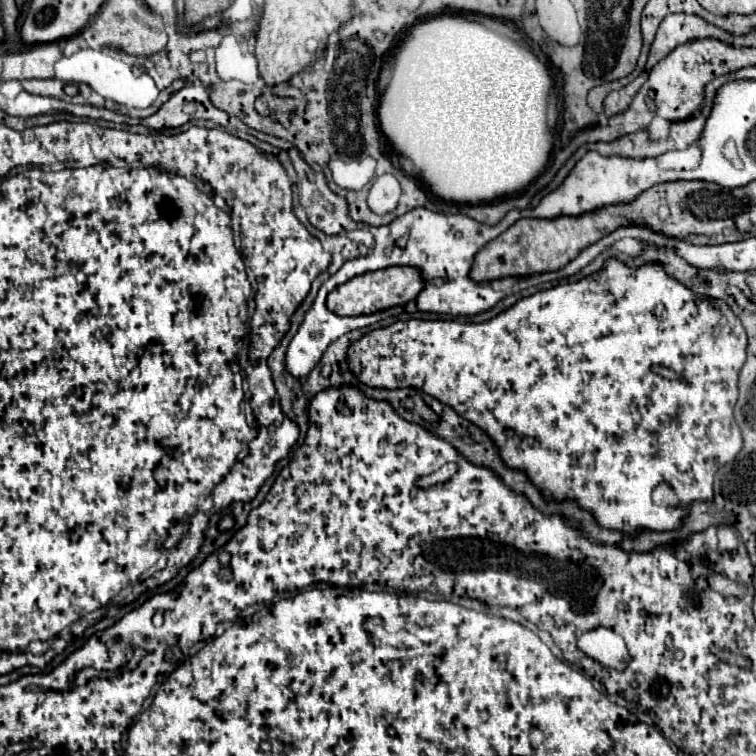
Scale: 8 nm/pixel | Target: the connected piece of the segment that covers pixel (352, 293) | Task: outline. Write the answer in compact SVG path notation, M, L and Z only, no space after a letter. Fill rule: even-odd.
M392 266L392 268L384 268L384 270L376 270L376 272L366 272L362 276L356 276L340 286L336 286L326 300L326 306L330 312L338 314L338 316L362 316L362 314L374 314L392 306L400 306L406 304L408 300L412 300L422 288L422 280L420 274L414 268L400 268L400 266Z

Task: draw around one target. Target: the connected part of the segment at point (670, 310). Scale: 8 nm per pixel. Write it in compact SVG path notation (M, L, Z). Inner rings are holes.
M608 258L600 272L590 274L580 282L558 284L550 290L542 290L528 298L522 298L512 308L500 312L488 322L460 324L460 322L444 322L444 320L432 320L432 322L430 320L406 320L406 322L394 322L388 328L372 330L364 334L360 340L350 344L346 362L350 366L350 372L362 384L370 388L416 388L416 390L422 390L438 398L442 404L452 406L456 412L460 412L460 416L468 418L470 422L486 430L486 434L498 448L502 462L512 470L524 472L530 478L530 482L540 490L544 500L548 502L574 500L582 510L588 510L594 516L598 526L608 528L608 530L618 530L628 536L638 536L642 530L652 530L652 532L680 530L684 526L684 520L690 514L690 506L696 500L702 500L702 502L714 500L714 492L712 492L714 472L720 466L732 462L742 450L742 434L734 420L732 410L736 404L738 374L746 362L746 346L748 346L748 338L746 338L744 326L724 300L712 300L712 302L700 300L698 294L694 294L682 282L672 278L664 270L664 266L658 262L648 262L638 268L630 268L618 258ZM538 360L540 360L540 368L532 368ZM652 364L666 366L684 378L684 384L674 382L678 386L672 392L674 399L667 397L668 389L662 389L660 376L652 376L652 370L650 370ZM660 482L668 482L672 490L676 492L680 500L676 508L656 506L652 502L650 498L652 488Z

